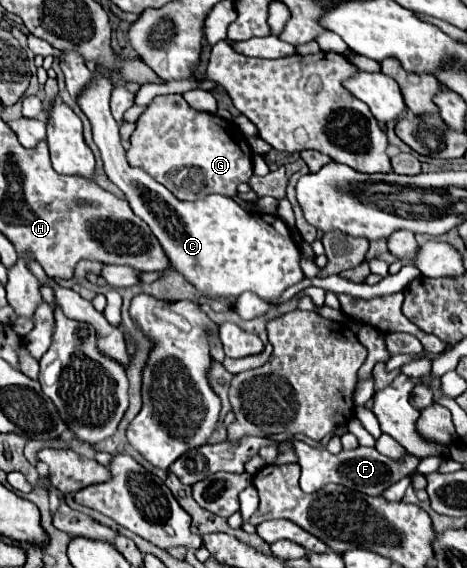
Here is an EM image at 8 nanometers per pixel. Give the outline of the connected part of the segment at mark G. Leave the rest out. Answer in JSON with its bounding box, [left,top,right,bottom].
[127,95,253,201]

